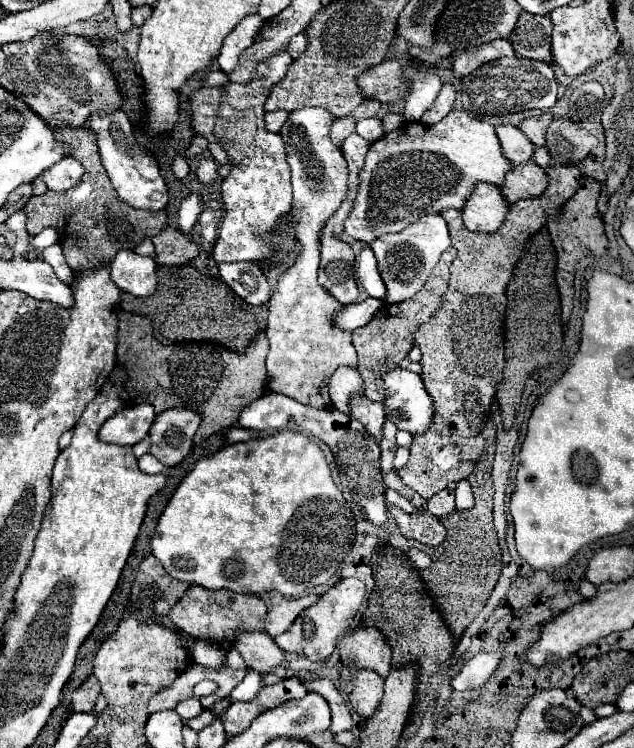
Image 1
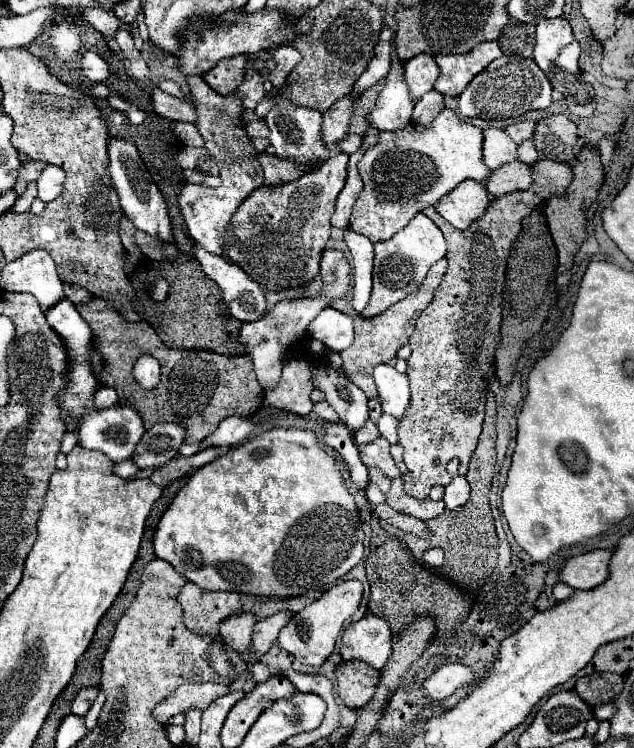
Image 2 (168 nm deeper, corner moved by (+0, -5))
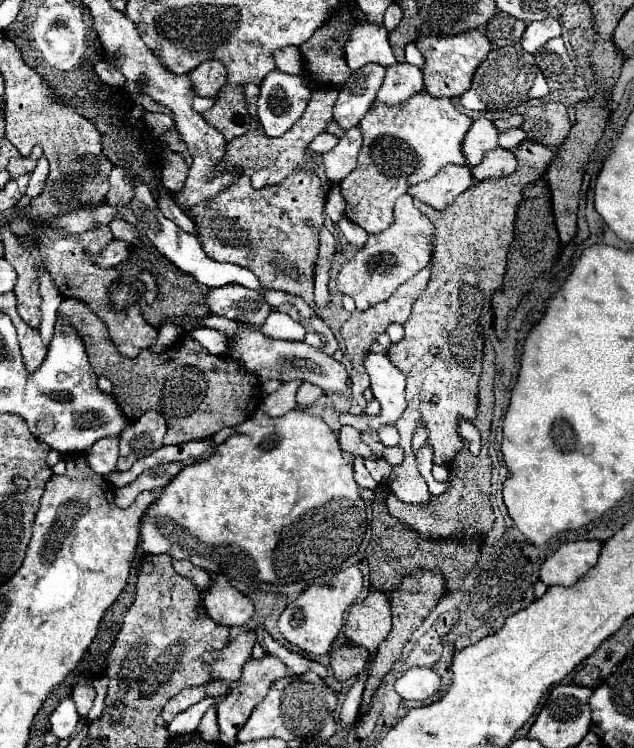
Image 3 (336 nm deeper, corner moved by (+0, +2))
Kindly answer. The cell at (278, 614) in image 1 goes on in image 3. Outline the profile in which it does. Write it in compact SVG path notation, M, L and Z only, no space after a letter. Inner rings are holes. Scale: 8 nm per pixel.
M254 631L240 633L236 639L232 639L224 649L204 653L202 659L206 665L210 665L210 681L222 681L230 683L236 681L242 673L244 661L252 657L252 645L256 641Z

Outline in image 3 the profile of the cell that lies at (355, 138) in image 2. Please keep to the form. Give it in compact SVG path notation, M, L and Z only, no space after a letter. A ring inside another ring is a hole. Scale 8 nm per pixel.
M320 133L310 145L308 145L308 155L322 155L326 153L328 149L332 149L336 145L338 137L330 135L330 133Z

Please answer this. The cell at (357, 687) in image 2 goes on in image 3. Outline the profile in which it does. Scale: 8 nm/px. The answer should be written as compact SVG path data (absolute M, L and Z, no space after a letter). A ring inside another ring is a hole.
M344 645L330 653L330 667L338 681L346 681L366 669L372 655L362 645Z

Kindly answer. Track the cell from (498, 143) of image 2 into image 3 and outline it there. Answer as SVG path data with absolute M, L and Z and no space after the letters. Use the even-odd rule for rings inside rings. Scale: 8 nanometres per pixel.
M484 117L476 119L470 125L470 129L462 141L462 153L466 157L468 167L478 165L482 161L484 153L488 149L496 149L496 147L498 147L498 129L494 127L492 121L488 121Z

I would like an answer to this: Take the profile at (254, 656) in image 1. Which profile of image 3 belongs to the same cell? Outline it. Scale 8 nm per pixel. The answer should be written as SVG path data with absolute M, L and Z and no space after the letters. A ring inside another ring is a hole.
M218 573L212 575L212 583L202 593L206 613L220 625L234 627L244 625L254 611L252 601L230 585L230 581Z

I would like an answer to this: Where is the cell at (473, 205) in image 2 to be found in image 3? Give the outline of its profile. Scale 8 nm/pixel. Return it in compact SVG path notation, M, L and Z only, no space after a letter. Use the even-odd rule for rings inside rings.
M446 165L440 169L440 173L436 173L436 177L422 181L418 185L412 185L408 189L408 195L412 195L414 199L418 199L430 207L442 209L442 207L448 207L472 183L474 183L474 179L472 179L468 167Z

